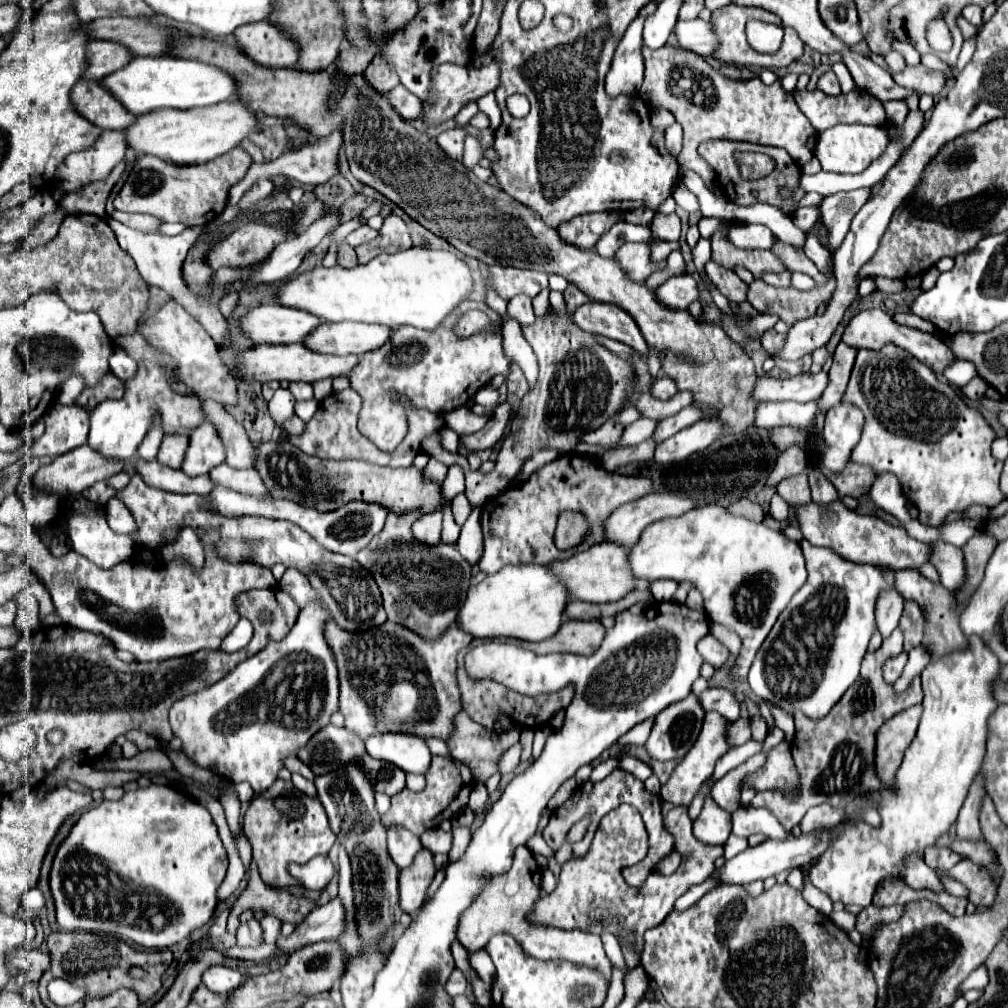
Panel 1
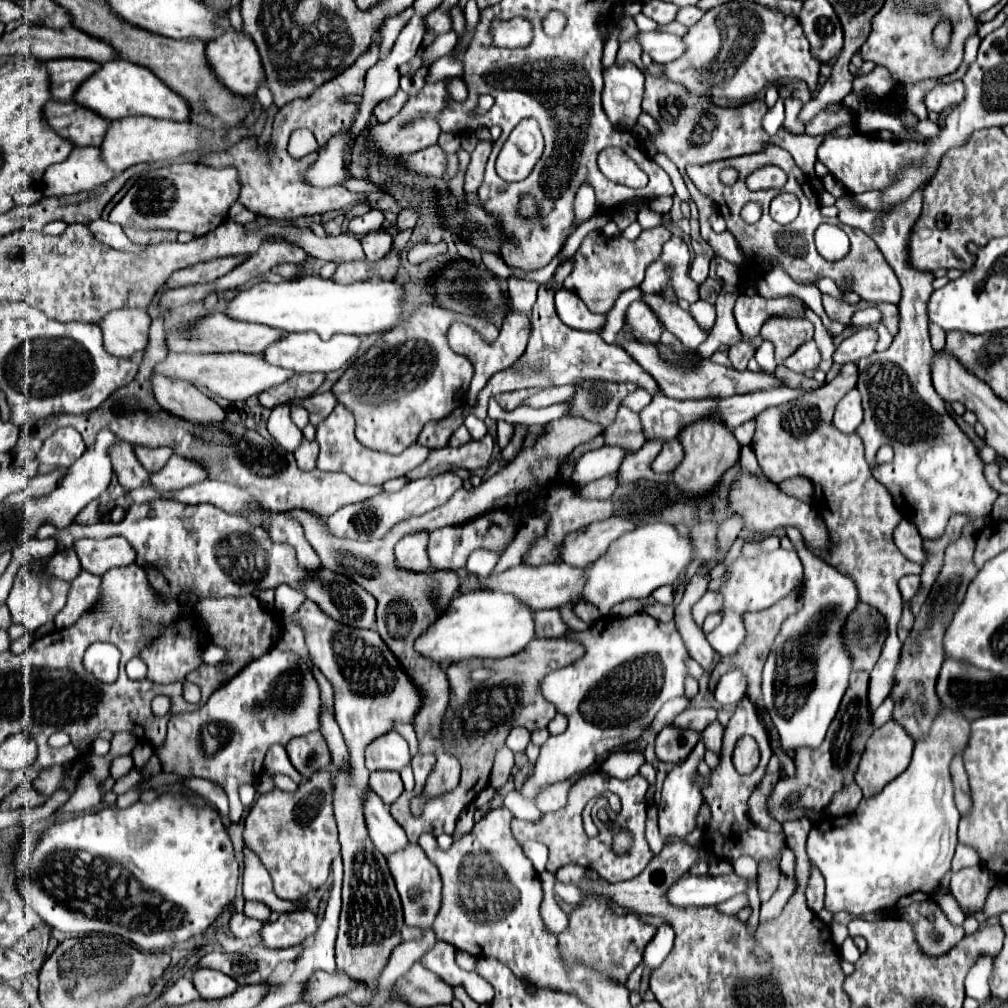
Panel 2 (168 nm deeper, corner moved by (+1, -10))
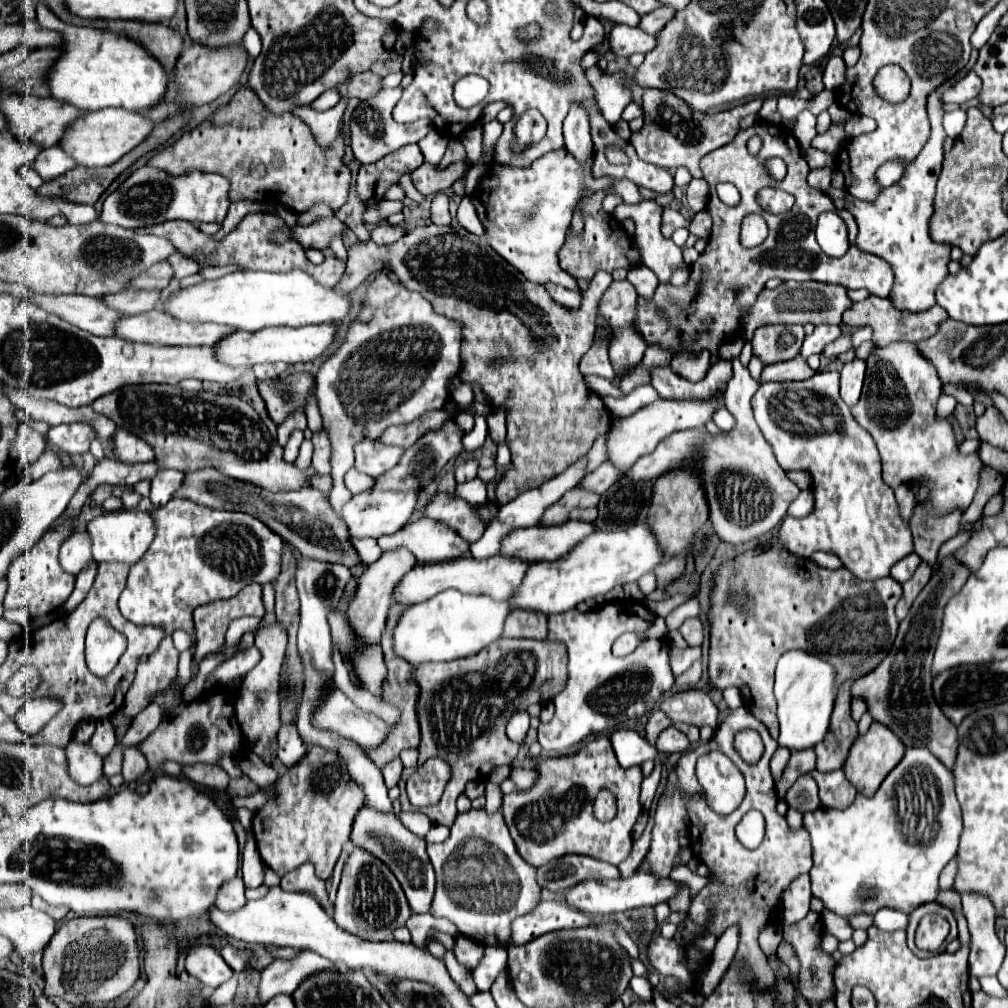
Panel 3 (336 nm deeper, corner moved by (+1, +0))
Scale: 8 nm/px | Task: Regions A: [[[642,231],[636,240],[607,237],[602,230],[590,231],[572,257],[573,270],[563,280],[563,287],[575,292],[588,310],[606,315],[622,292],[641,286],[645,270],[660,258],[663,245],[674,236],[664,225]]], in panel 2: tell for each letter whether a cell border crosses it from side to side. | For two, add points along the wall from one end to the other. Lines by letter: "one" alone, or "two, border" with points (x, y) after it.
A: one

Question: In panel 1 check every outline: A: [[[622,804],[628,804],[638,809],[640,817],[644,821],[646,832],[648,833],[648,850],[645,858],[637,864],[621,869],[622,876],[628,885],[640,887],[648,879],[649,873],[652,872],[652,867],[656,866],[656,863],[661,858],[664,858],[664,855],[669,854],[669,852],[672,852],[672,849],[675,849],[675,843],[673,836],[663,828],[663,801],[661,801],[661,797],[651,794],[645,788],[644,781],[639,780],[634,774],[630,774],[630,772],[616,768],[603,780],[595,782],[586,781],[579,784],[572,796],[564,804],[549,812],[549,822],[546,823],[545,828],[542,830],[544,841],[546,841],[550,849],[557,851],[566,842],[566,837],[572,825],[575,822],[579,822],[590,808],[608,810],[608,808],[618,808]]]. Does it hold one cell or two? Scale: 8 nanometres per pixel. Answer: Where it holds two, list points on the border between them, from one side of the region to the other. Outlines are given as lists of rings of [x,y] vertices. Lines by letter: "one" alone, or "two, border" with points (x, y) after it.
A: one

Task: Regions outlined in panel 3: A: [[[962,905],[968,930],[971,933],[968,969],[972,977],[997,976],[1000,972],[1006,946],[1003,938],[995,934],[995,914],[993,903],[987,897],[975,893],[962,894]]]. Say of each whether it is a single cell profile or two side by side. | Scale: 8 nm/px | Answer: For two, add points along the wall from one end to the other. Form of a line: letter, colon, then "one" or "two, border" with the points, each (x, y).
A: one

